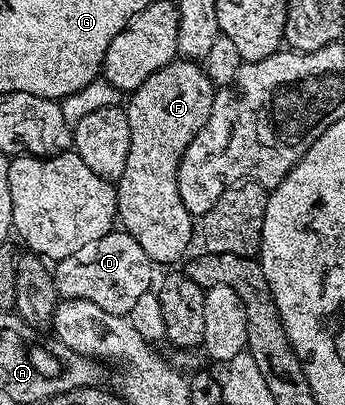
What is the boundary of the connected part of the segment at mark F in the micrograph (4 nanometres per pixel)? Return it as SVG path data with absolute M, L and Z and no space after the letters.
M185 57L174 58L170 64L152 73L142 85L129 92L130 103L127 102L125 108L128 113L128 129L132 129L132 145L128 149L128 165L124 165L124 173L116 180L118 219L121 230L140 241L140 249L148 253L150 262L155 265L176 262L189 249L190 242L193 239L195 242L196 219L188 213L188 209L184 209L184 201L180 201L178 170L184 149L192 145L192 137L196 137L196 133L204 129L208 113L212 113L215 94L216 86L203 68L195 60Z

